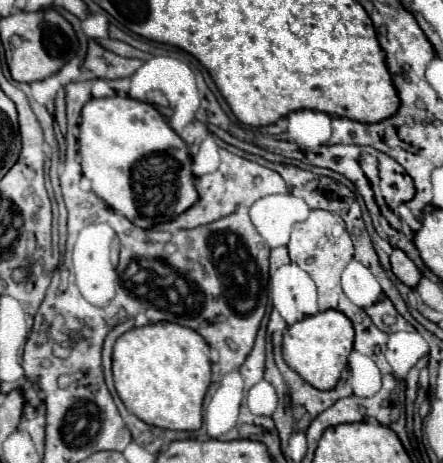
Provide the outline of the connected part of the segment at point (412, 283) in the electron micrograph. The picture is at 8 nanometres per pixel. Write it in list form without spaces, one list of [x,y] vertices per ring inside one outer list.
[[[394,249],[392,255],[390,255],[390,265],[392,265],[392,271],[394,275],[408,287],[416,287],[418,279],[420,279],[420,271],[418,267],[408,259],[408,255],[404,251],[398,251]]]

